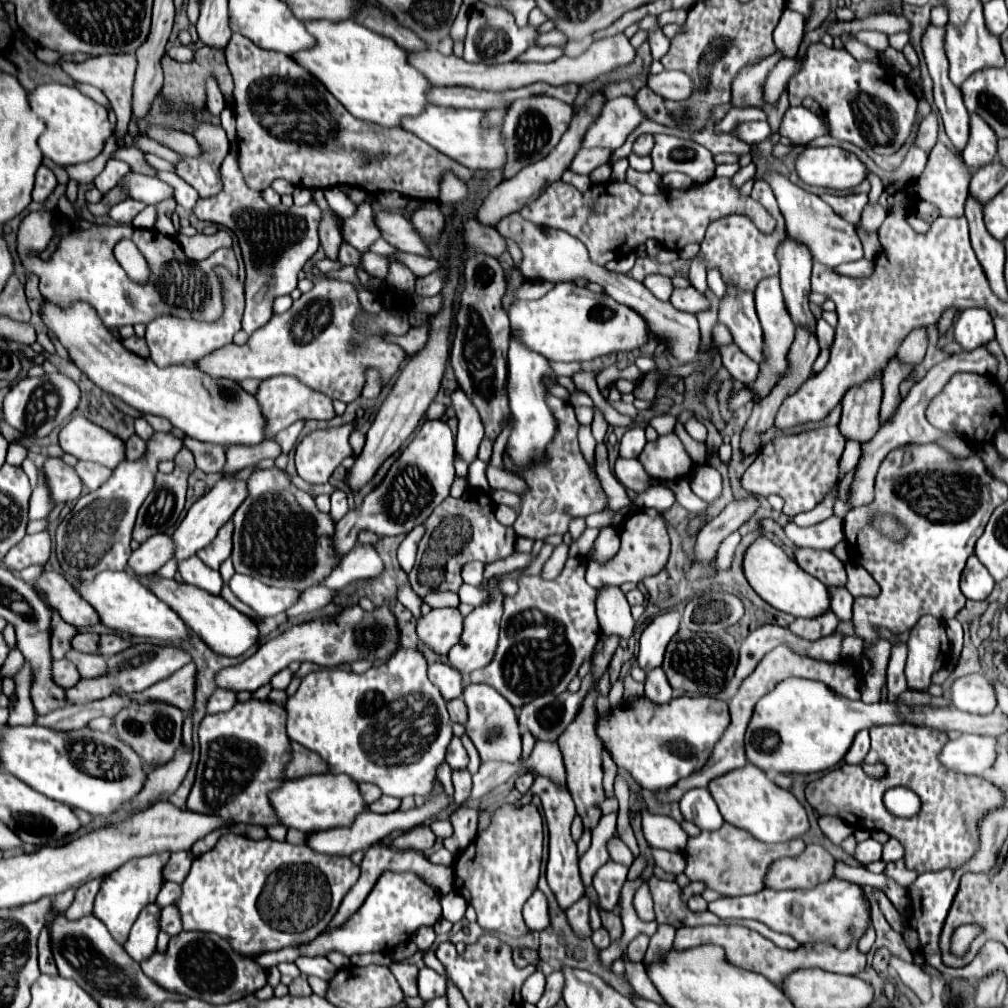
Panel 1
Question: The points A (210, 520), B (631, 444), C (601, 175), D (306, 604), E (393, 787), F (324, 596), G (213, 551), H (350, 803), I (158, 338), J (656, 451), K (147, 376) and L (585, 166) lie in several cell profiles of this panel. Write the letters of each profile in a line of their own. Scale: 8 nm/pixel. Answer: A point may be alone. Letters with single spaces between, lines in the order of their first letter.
A
B
C
D F
E
G
H
I
J
K
L

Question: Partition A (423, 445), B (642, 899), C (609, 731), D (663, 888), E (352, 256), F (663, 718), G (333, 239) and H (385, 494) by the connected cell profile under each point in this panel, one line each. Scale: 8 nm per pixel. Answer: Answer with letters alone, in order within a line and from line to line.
A H
B
C F
D
E
G

